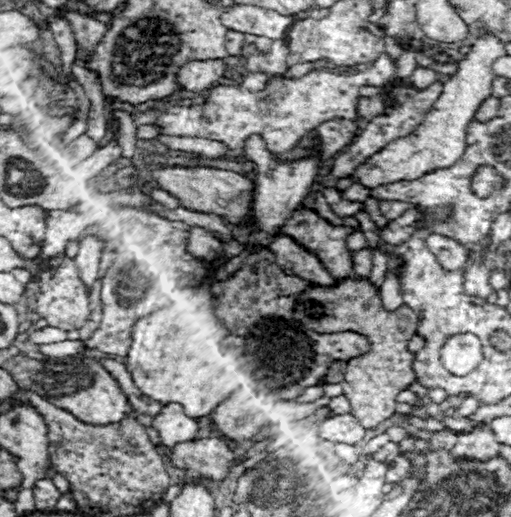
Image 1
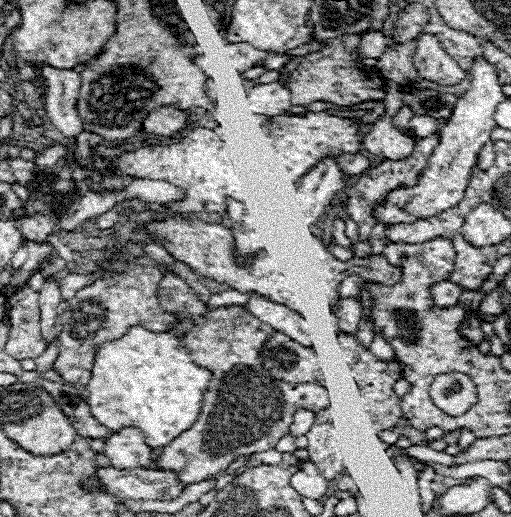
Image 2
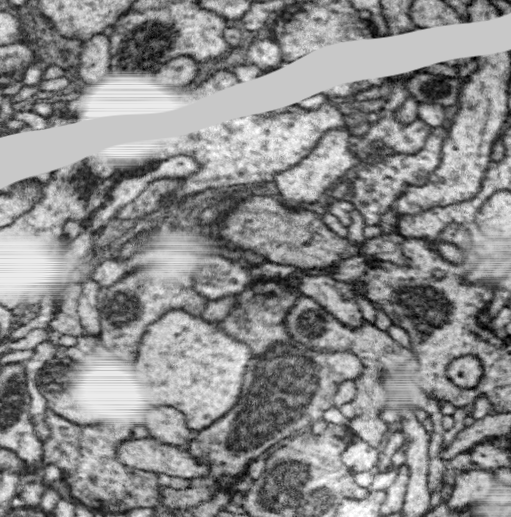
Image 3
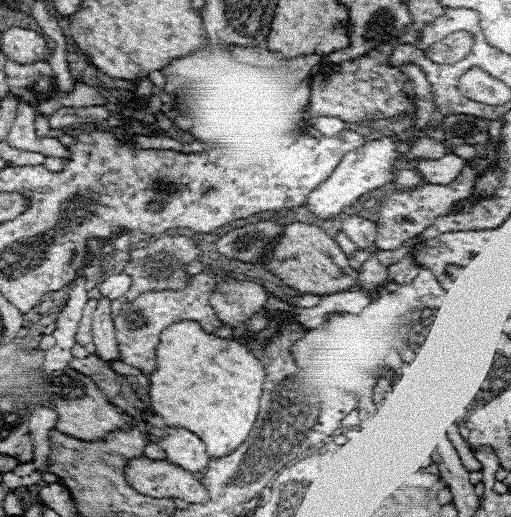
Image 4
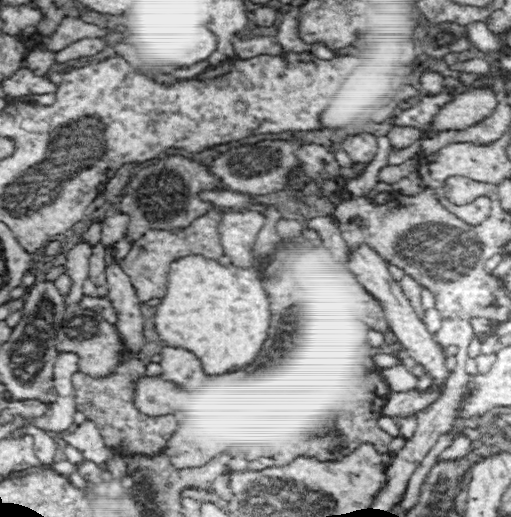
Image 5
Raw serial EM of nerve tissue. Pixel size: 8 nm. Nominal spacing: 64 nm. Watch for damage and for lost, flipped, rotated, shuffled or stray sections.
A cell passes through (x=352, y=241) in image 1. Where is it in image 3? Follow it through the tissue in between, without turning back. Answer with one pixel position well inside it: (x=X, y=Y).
(x=347, y=270)

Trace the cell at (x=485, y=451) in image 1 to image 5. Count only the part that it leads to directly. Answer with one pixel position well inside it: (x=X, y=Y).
(x=489, y=480)

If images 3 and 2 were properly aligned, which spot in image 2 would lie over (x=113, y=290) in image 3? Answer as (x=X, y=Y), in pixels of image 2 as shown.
(x=74, y=306)

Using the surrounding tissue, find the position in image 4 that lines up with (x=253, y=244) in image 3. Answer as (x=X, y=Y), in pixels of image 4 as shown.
(x=275, y=271)

